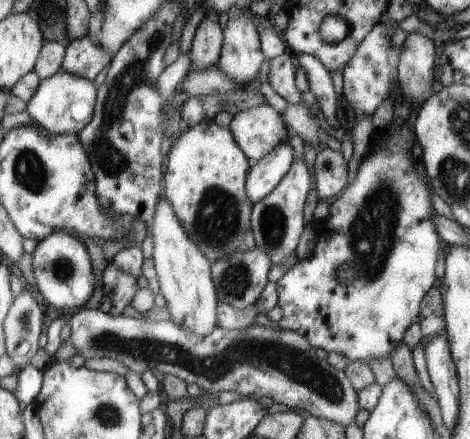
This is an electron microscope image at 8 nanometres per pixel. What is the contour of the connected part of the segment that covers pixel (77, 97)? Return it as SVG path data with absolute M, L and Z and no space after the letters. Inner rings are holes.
M60 69L50 78L41 79L34 96L28 100L25 110L31 117L32 123L50 134L78 135L82 129L87 128L95 112L98 91L92 83L82 76L68 74Z

